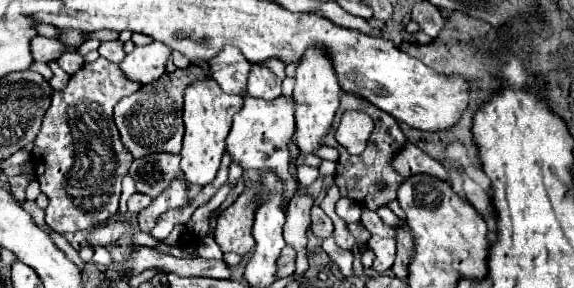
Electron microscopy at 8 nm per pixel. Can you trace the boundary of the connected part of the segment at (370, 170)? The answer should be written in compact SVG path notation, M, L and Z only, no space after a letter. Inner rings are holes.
M342 92L342 96L340 96L340 108L336 112L336 118L334 118L332 126L330 126L330 132L322 138L324 146L336 148L338 154L340 154L338 160L336 160L336 186L340 188L340 194L346 196L346 198L350 198L350 200L360 202L364 208L368 208L372 212L376 212L380 206L386 206L388 202L396 200L396 190L404 182L404 178L398 176L398 172L392 168L392 160L394 160L396 152L400 152L406 142L408 142L408 138L400 130L400 124L398 124L398 120L394 120L394 116L390 116L388 112L382 112L380 108L374 108L374 104L370 104L368 100L362 100L362 96L354 96L350 92ZM346 110L362 110L362 112L366 112L374 120L374 132L370 136L370 142L368 142L366 150L360 156L348 154L334 140L334 132L336 132L336 128L340 124L340 116ZM376 182L386 182L386 188L380 190Z

